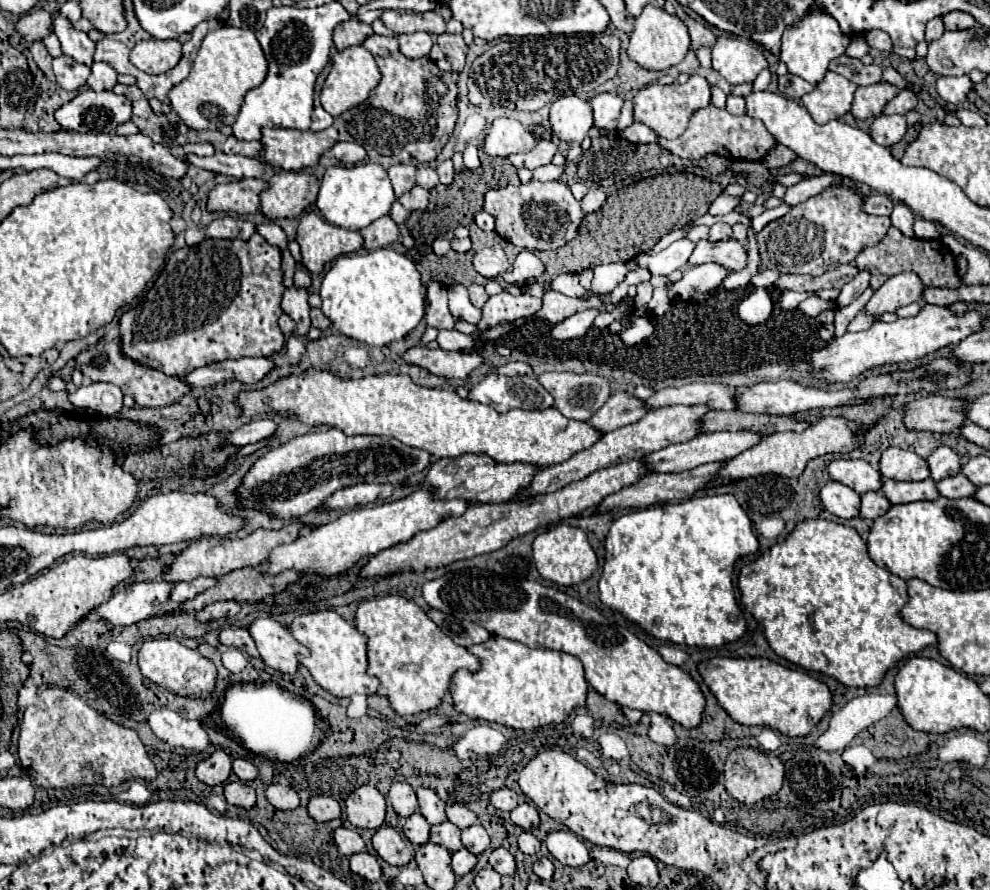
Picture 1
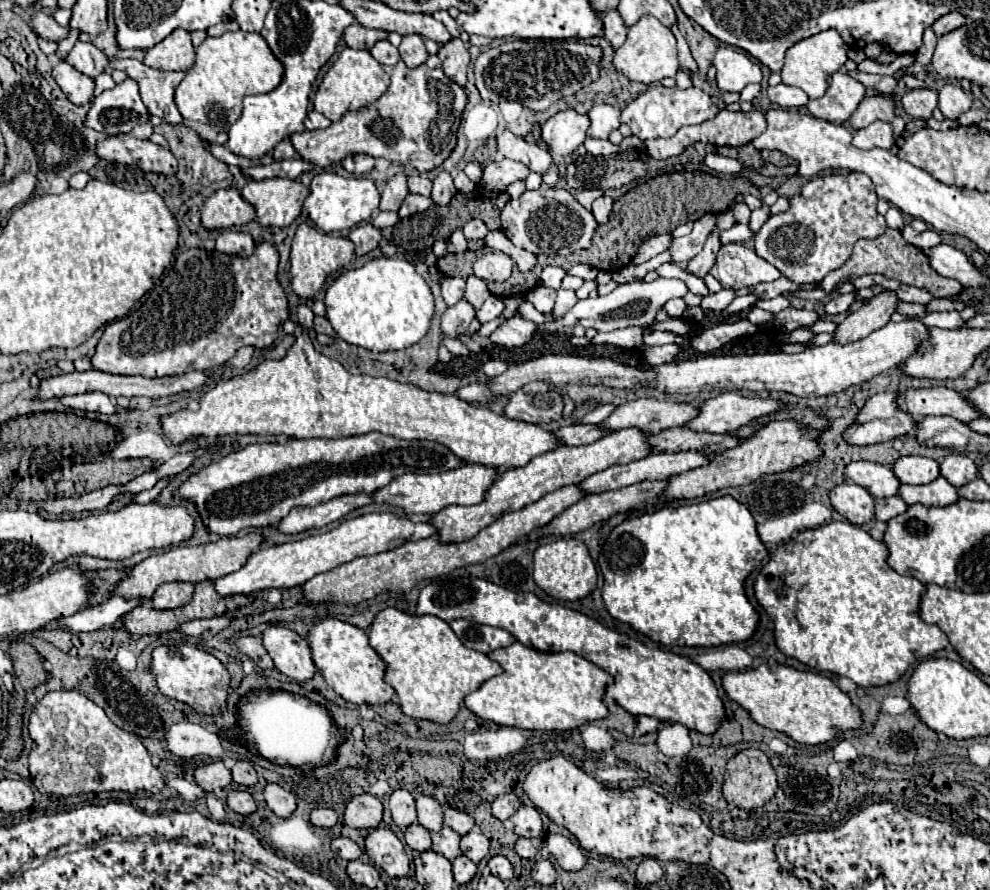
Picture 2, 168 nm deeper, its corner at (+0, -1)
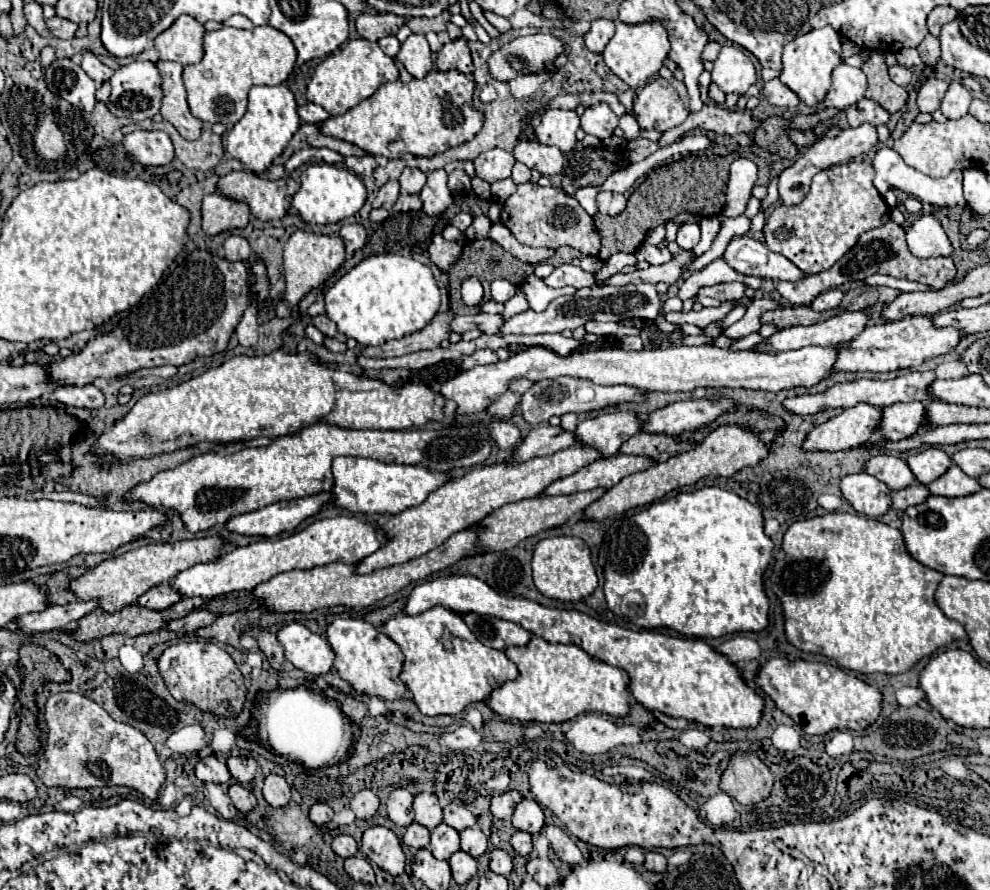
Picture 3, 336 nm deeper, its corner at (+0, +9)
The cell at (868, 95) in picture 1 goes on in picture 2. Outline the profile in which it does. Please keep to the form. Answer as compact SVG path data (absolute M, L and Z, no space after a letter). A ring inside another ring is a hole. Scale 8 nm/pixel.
M874 96L874 98L864 98L858 106L858 110L850 116L850 126L854 130L866 128L876 120L882 122L892 122L894 120L894 100L892 98L884 98L884 96Z

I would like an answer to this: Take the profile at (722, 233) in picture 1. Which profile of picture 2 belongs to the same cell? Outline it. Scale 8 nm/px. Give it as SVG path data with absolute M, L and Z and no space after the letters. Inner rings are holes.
M712 232L712 234L708 236L702 252L696 254L696 256L686 264L686 272L692 274L692 276L698 276L698 278L704 278L704 276L710 272L710 268L714 266L716 254L718 254L720 246L722 246L722 244L720 244L716 232Z

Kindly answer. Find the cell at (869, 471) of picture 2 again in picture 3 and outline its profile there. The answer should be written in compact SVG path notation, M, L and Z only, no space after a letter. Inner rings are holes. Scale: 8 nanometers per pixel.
M892 454L872 456L870 460L864 462L864 472L882 480L890 490L900 490L910 484L916 484L916 478L912 476L908 464Z

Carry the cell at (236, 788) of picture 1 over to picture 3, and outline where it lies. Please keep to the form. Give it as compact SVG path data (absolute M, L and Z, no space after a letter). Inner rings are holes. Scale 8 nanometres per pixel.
M232 784L230 790L228 790L228 796L232 798L232 804L240 812L250 812L256 806L256 796L250 790L246 790L244 786L240 786L240 784Z

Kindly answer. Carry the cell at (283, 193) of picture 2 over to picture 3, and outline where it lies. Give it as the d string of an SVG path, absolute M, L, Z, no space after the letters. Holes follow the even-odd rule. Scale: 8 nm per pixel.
M230 172L220 178L218 190L224 196L242 200L250 206L252 216L260 220L284 218L292 204L292 186L298 190L298 182L292 178L268 180L250 172Z

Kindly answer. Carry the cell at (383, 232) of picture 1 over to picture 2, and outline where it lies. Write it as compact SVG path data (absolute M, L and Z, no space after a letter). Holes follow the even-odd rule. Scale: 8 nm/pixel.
M364 224L364 226L354 228L348 238L356 246L356 256L364 256L364 254L368 254L368 252L372 252L372 250L378 248L382 236L380 236L378 228L374 228L372 224Z

